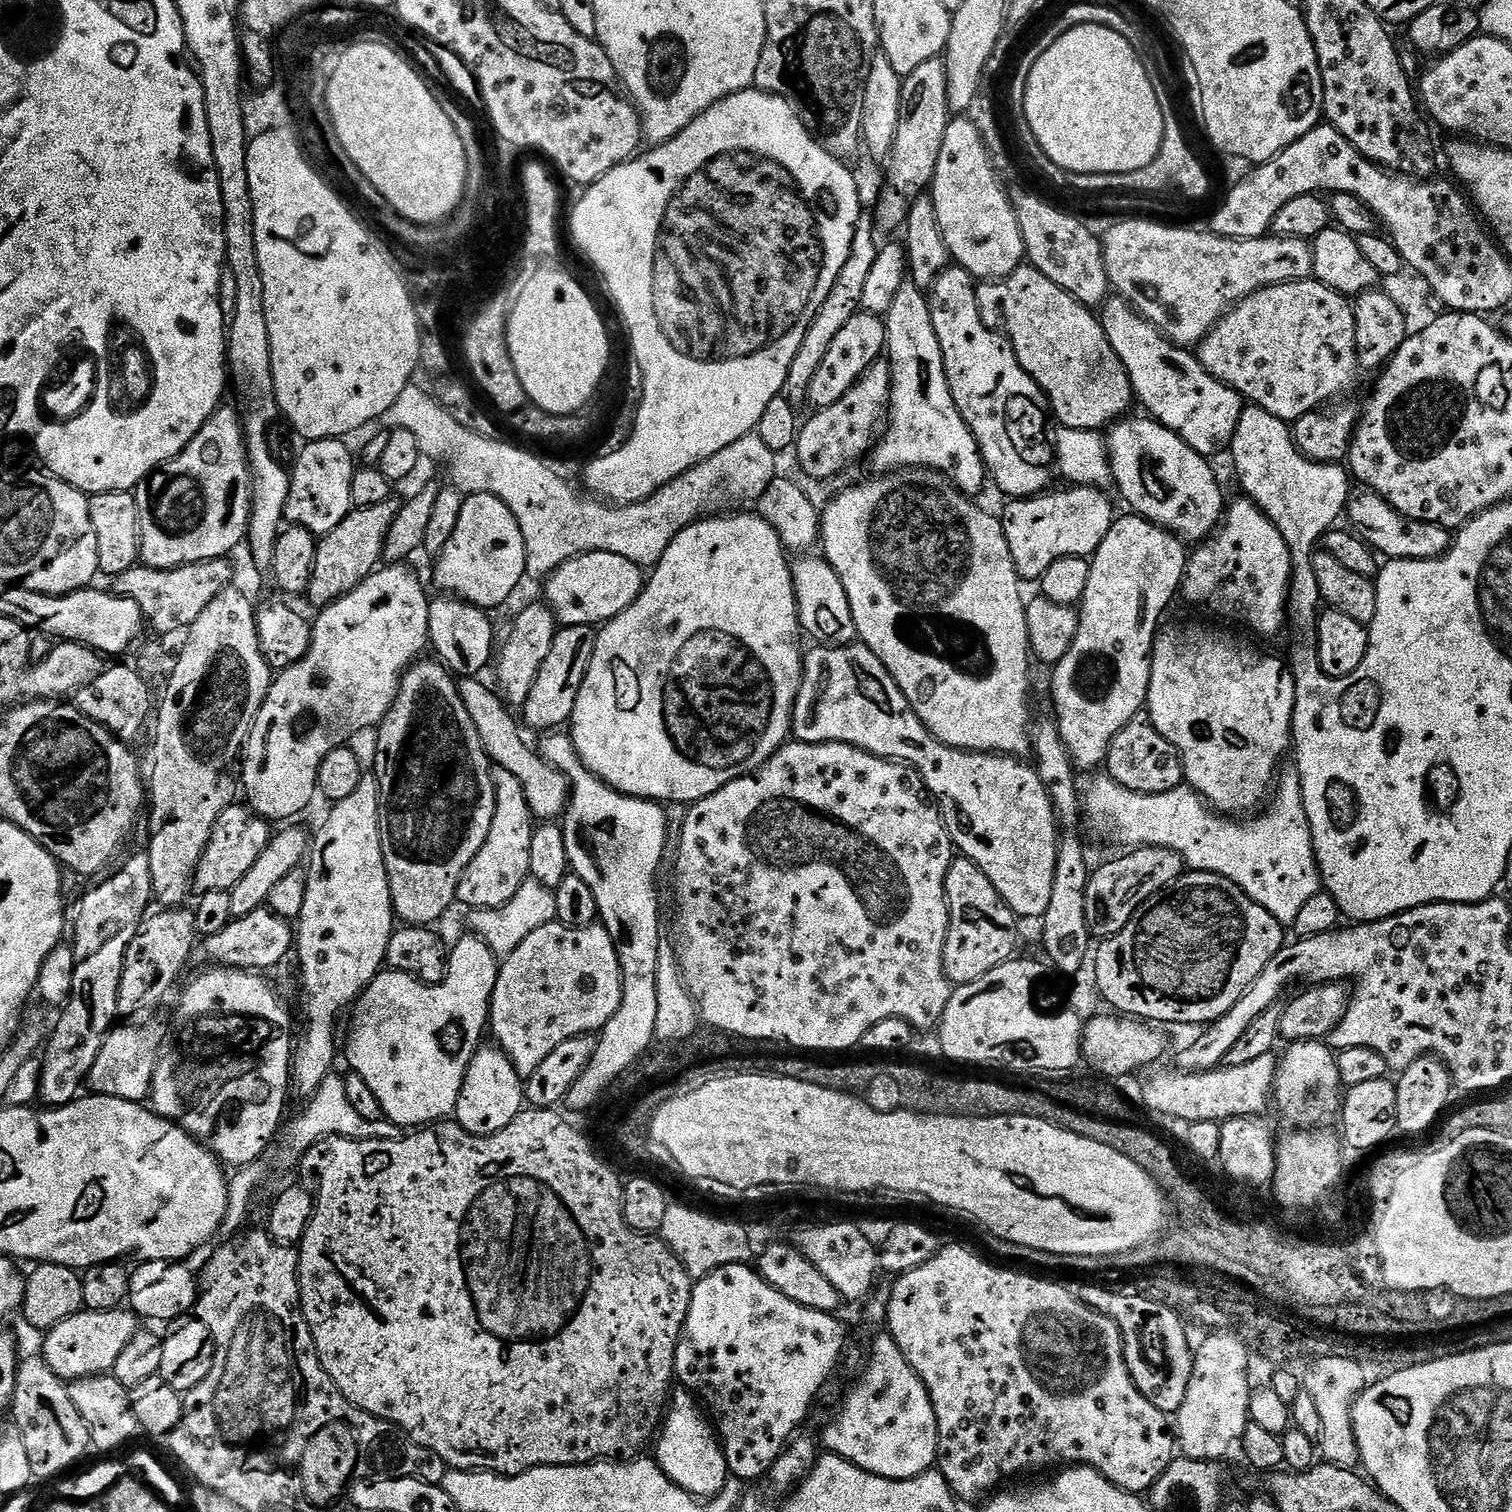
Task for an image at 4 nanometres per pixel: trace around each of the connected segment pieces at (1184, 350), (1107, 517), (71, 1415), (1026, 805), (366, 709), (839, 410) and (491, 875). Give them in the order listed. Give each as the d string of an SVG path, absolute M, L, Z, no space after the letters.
M1123 298L1105 300L1102 305L1102 323L1110 346L1114 346L1114 354L1118 354L1118 358L1122 358L1122 362L1128 367L1135 403L1141 404L1151 419L1157 420L1159 424L1178 434L1178 438L1182 438L1182 442L1186 442L1186 446L1194 449L1199 456L1213 458L1212 456L1218 455L1219 452L1227 453L1234 438L1234 430L1238 430L1238 418L1242 418L1246 407L1240 393L1210 375L1201 366L1199 355L1192 353L1191 356L1188 353L1191 351L1187 347L1167 340L1127 300Z
M1068 486L1065 489L1065 492L1048 490L1038 496L1009 499L1004 512L1002 511L1006 542L1010 542L1010 558L1014 558L1016 573L1020 575L1021 581L1039 581L1040 577L1046 574L1046 570L1050 570L1050 566L1054 566L1054 562L1058 562L1058 558L1091 557L1092 553L1098 550L1098 546L1102 546L1102 538L1106 538L1106 534L1110 534L1114 513L1112 513L1112 504L1108 501L1109 493L1099 488L1079 486Z
M43 1358L21 1359L10 1416L16 1419L13 1420L15 1427L22 1434L22 1442L26 1442L30 1470L37 1481L48 1480L66 1471L71 1464L83 1458L84 1451L89 1451L88 1427L82 1414L74 1410L68 1384L56 1376L50 1366L46 1366Z
M853 642L839 646L812 646L812 649L807 649L798 698L792 711L791 735L802 744L849 744L855 748L861 748L864 752L881 756L884 760L899 760L901 764L911 764L923 778L925 788L938 801L939 807L942 809L944 825L950 834L955 851L963 859L974 862L980 867L982 874L986 874L986 878L990 878L990 882L994 882L994 890L998 890L998 894L1002 894L1006 906L1010 906L1010 910L1017 918L1024 919L1025 916L1028 920L1039 921L1046 914L1046 906L1050 906L1050 890L1054 886L1054 866L1056 865L1060 837L1056 827L1056 815L1052 809L1052 802L1046 794L1046 786L1042 786L1035 767L1031 763L1023 764L1025 762L1023 759L1011 754L966 752L963 748L946 747L942 741L934 738L934 734L930 734L930 730L926 730L926 726L918 718L918 714L914 714L910 702L906 702L902 690L894 682L894 678L886 670L886 666L882 666L882 662L867 646L859 642Z
M392 562L387 566L377 567L371 576L367 576L360 585L354 590L350 590L350 594L346 594L342 598L338 598L333 604L321 607L319 609L320 617L315 617L312 626L312 648L298 662L294 662L290 667L283 669L273 679L270 690L264 699L264 705L260 707L258 718L254 722L252 732L248 736L246 745L246 759L244 764L244 780L248 783L248 800L252 811L259 813L265 820L275 822L275 820L284 820L280 822L288 822L291 816L296 816L299 812L304 812L312 804L312 799L317 799L318 789L316 779L318 778L318 770L322 766L322 762L326 758L326 754L330 754L330 750L345 747L359 732L364 732L367 728L375 729L386 718L386 714L394 706L394 702L400 693L400 683L404 677L404 673L412 667L413 663L425 655L426 649L429 647L428 627L430 626L430 618L428 617L428 605L430 596L424 593L424 584L408 569L409 565L404 562Z
M887 359L877 360L862 378L834 406L813 411L812 417L803 421L796 438L795 452L801 469L810 478L835 481L839 472L867 457L877 440L884 435L888 423L888 407L892 393L892 366Z
M497 767L492 770L492 786L496 790L496 813L492 829L482 850L474 854L474 862L466 866L456 891L457 901L461 905L464 903L468 910L506 906L506 902L510 902L510 898L514 898L514 894L518 894L522 884L530 878L530 842L534 831L534 817L526 800L526 790L522 790L522 782L518 782L518 778L510 774L510 770Z

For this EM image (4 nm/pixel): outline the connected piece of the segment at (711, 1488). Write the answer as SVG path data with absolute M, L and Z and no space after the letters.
M676 1390L671 1393L670 1407L662 1421L658 1439L654 1444L655 1448L656 1465L679 1488L686 1490L692 1496L697 1498L717 1496L730 1482L728 1463L714 1431L714 1425L706 1415L701 1401L687 1390Z

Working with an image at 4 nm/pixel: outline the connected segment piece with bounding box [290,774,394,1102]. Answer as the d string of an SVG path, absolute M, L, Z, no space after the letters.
M366 774L362 782L358 782L354 794L335 801L331 808L328 821L321 826L317 836L315 833L310 844L310 859L306 864L306 902L302 902L302 914L294 932L294 952L300 955L300 976L304 979L304 1016L308 1019L304 1037L292 1056L290 1096L293 1101L299 1102L307 1102L333 1071L332 1063L336 1060L336 1019L343 1008L348 1010L355 1005L369 982L385 967L386 946L390 946L394 931L392 895L380 833L382 805L379 778L375 774Z

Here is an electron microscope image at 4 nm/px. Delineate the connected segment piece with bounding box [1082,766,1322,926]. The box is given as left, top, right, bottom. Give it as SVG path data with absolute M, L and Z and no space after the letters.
M1295 766L1279 769L1274 799L1255 818L1243 822L1217 814L1193 788L1181 786L1158 794L1131 792L1107 774L1101 774L1086 788L1082 808L1102 839L1112 844L1125 844L1123 847L1128 850L1174 850L1191 871L1230 878L1234 886L1258 902L1258 906L1270 910L1270 914L1285 926L1291 926L1302 906L1322 891L1320 867L1302 798L1302 782Z

